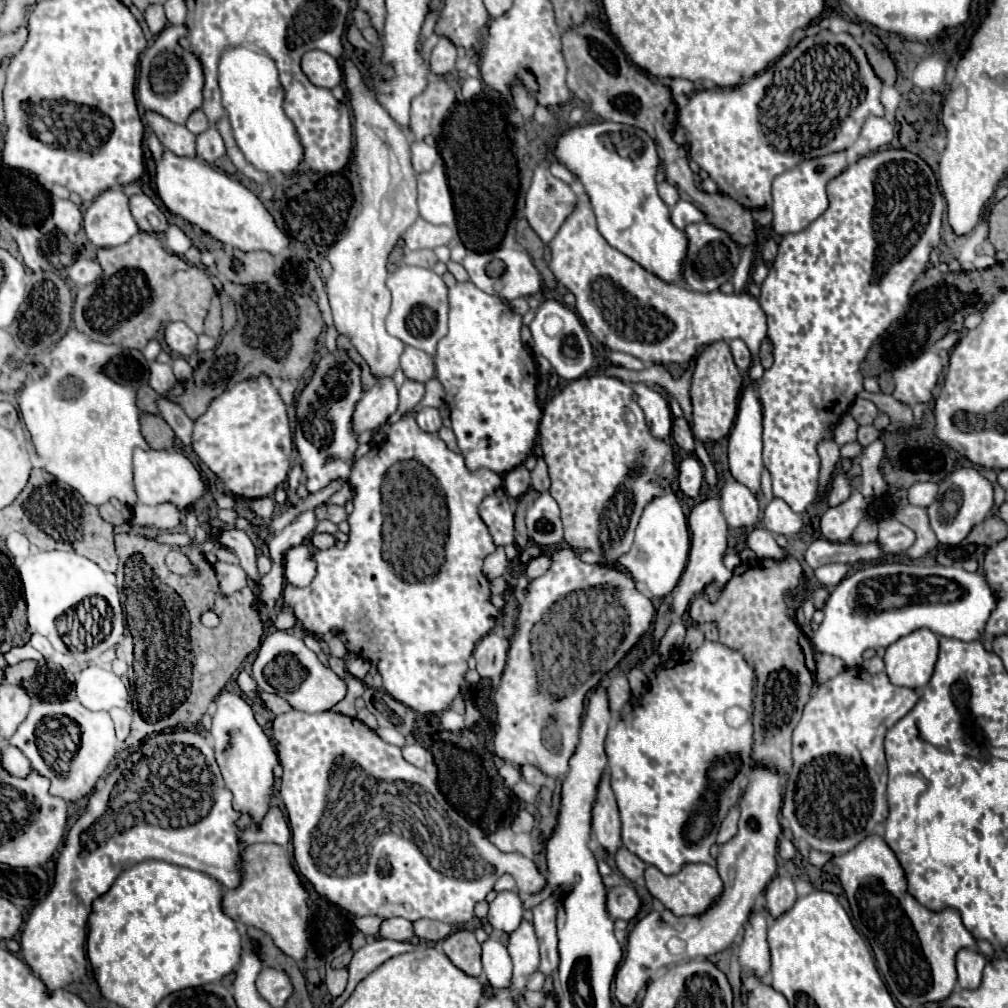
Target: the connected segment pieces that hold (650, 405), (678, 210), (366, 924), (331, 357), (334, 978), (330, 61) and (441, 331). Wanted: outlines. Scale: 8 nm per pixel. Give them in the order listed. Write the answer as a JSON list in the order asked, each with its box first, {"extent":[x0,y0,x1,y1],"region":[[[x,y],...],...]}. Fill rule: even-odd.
[{"extent":[635,384,673,442],"region":[[[635,384],[635,392],[639,396],[639,406],[645,412],[645,418],[647,418],[651,434],[657,440],[669,442],[669,438],[671,438],[671,424],[673,424],[671,418],[673,416],[671,416],[671,410],[667,406],[667,400],[663,398],[663,392],[649,390],[645,384]]]},{"extent":[671,200,705,230],"region":[[[679,200],[677,204],[675,204],[675,210],[671,208],[671,222],[679,228],[679,230],[683,230],[687,224],[693,224],[693,222],[701,222],[701,220],[705,220],[705,216],[701,214],[701,210],[697,210],[691,202],[687,202],[687,200]]]},{"extent":[352,916,384,936],"region":[[[379,916],[355,917],[352,921],[354,927],[360,930],[365,936],[374,935],[378,932],[381,922],[384,919]]]},{"extent":[295,348,363,492],"region":[[[337,348],[335,354],[327,354],[319,358],[311,382],[305,386],[305,390],[299,396],[295,444],[299,450],[299,458],[303,462],[305,486],[309,492],[319,492],[329,482],[337,478],[347,480],[349,476],[353,454],[359,446],[357,434],[351,428],[353,406],[357,398],[361,398],[363,394],[359,372],[361,370],[357,368],[357,364],[353,364],[353,360],[343,350]],[[327,456],[333,456],[335,460],[327,462]]]},{"extent":[325,968,347,996],"region":[[[327,968],[325,970],[325,986],[331,996],[339,996],[345,990],[347,982],[347,968]]]},{"extent":[301,50,343,90],"region":[[[321,50],[305,52],[301,58],[301,70],[315,86],[329,88],[329,90],[335,88],[337,84],[341,84],[341,80],[343,80],[337,58],[329,56],[327,52],[321,52]]]},{"extent":[387,264,449,356],"region":[[[403,264],[393,274],[389,274],[387,288],[391,290],[393,296],[391,312],[387,316],[389,334],[399,338],[407,346],[415,346],[427,352],[429,356],[435,356],[437,342],[447,334],[449,300],[447,300],[447,284],[443,282],[443,278],[429,268]]]}]

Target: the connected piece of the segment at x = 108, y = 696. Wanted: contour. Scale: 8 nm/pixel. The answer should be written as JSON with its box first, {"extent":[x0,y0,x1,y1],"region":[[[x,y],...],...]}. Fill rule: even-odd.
{"extent":[75,666,129,710],"region":[[[89,666],[79,672],[75,692],[77,700],[89,710],[111,710],[115,706],[125,708],[129,704],[129,688],[125,682],[99,666]]]}

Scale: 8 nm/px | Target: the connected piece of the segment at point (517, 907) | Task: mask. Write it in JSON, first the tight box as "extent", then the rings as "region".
{"extent":[487,892,523,932],"region":[[[499,892],[489,904],[487,920],[493,928],[503,932],[513,932],[523,920],[523,902],[517,892]]]}

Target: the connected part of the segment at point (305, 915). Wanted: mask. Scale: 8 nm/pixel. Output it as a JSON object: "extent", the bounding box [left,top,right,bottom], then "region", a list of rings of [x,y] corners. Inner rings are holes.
{"extent":[221,844,309,958],"region":[[[251,844],[241,850],[241,862],[241,884],[233,890],[225,890],[221,900],[223,912],[233,920],[243,922],[245,926],[255,926],[267,932],[273,938],[275,946],[285,954],[305,958],[309,948],[309,894],[303,888],[299,874],[293,872],[285,850],[275,844]]]}

